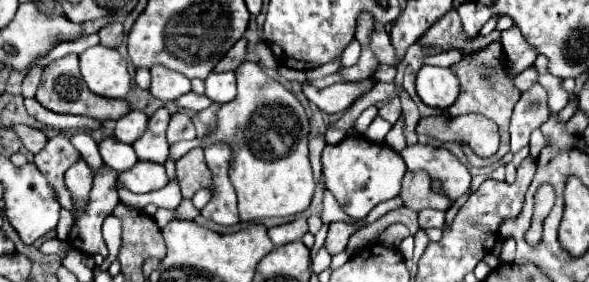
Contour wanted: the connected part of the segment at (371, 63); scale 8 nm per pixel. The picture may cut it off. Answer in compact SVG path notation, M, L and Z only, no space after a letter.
M363 44L363 50L361 50L361 58L355 66L351 68L341 68L341 76L345 82L361 82L365 78L371 78L377 70L379 62L375 58L375 54L369 50L369 44Z

